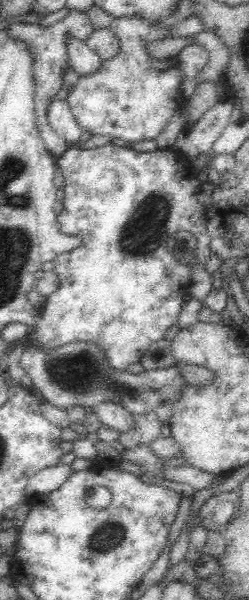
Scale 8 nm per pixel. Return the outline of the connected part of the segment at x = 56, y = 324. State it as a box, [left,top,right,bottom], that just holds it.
[31,143,213,371]

